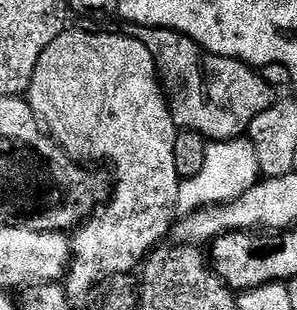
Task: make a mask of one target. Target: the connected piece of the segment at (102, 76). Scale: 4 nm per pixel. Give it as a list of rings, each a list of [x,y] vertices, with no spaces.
[[[68,29],[61,30],[60,35],[58,37],[54,37],[54,41],[50,41],[50,45],[46,45],[46,49],[42,49],[42,53],[38,57],[38,61],[36,62],[36,67],[32,71],[32,79],[29,80],[28,86],[26,88],[26,102],[29,107],[32,109],[32,114],[36,117],[37,120],[42,124],[43,130],[47,132],[49,136],[54,140],[55,146],[59,148],[63,154],[67,155],[69,159],[73,161],[83,161],[82,159],[85,159],[86,162],[92,163],[95,161],[95,159],[105,159],[106,162],[112,163],[112,167],[114,170],[116,170],[116,188],[113,189],[112,191],[112,200],[109,201],[108,207],[104,207],[95,212],[89,218],[87,221],[83,222],[80,224],[79,227],[75,228],[74,234],[76,235],[73,237],[71,236],[70,239],[70,270],[67,272],[66,275],[66,283],[69,288],[76,287],[79,285],[79,283],[84,283],[83,285],[88,285],[93,282],[97,278],[98,273],[101,276],[106,276],[106,275],[126,275],[132,272],[135,272],[137,268],[143,264],[146,256],[161,242],[160,239],[163,237],[163,235],[167,236],[170,231],[170,222],[168,223],[168,218],[173,218],[174,215],[174,198],[176,195],[176,188],[178,186],[178,176],[176,173],[176,170],[174,169],[174,141],[176,140],[177,134],[178,134],[178,128],[175,123],[172,122],[172,115],[168,112],[168,101],[164,97],[163,90],[160,86],[160,81],[159,78],[156,74],[156,67],[152,63],[152,58],[150,57],[150,53],[146,49],[144,45],[142,45],[139,41],[136,39],[131,39],[129,35],[126,33],[120,33],[120,35],[91,35],[90,32],[88,31],[68,31]]]

